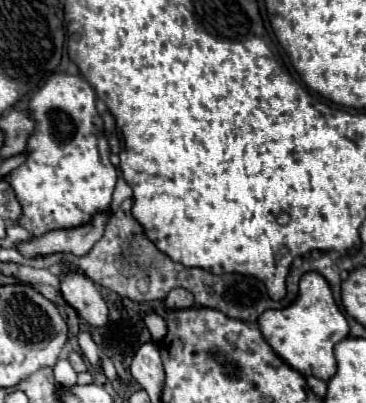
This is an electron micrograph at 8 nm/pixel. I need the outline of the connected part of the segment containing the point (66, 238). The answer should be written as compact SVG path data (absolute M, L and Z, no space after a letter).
M107 213L97 215L93 223L75 229L49 231L39 239L31 239L31 255L25 257L47 257L53 253L73 253L77 257L83 257L103 237L105 221L107 221Z

